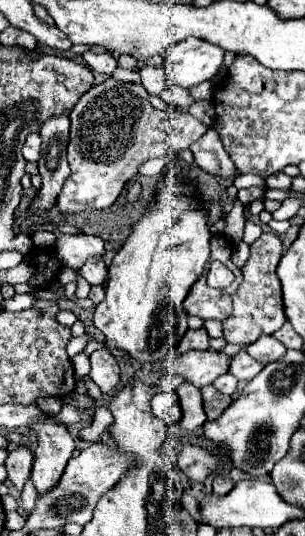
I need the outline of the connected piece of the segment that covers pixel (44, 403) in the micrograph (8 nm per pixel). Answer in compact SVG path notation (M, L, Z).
M39 398L37 400L37 406L43 410L43 412L47 412L47 414L59 414L59 410L61 410L61 406L63 406L63 400L61 398Z

